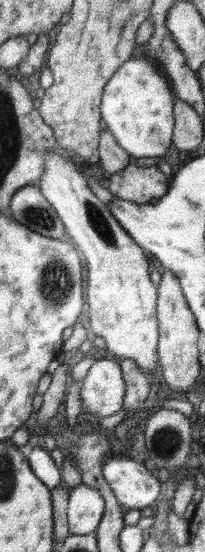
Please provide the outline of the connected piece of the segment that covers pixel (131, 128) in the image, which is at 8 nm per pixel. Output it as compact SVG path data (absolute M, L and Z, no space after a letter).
M141 56L126 60L103 89L100 116L117 144L131 159L164 157L172 146L174 128L173 94L153 59Z

